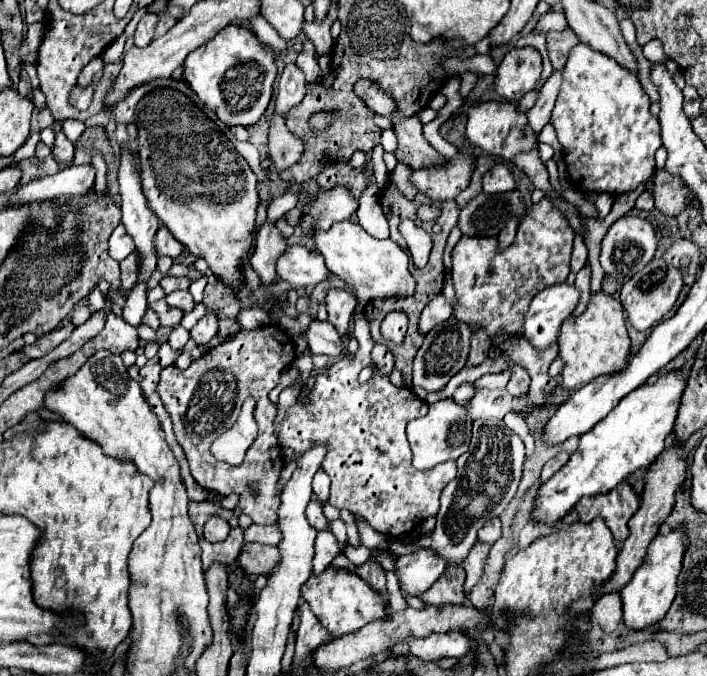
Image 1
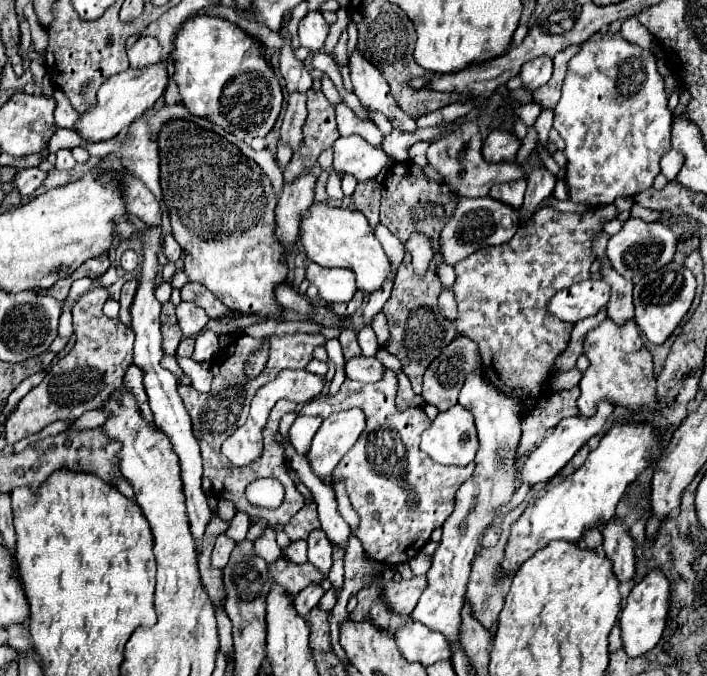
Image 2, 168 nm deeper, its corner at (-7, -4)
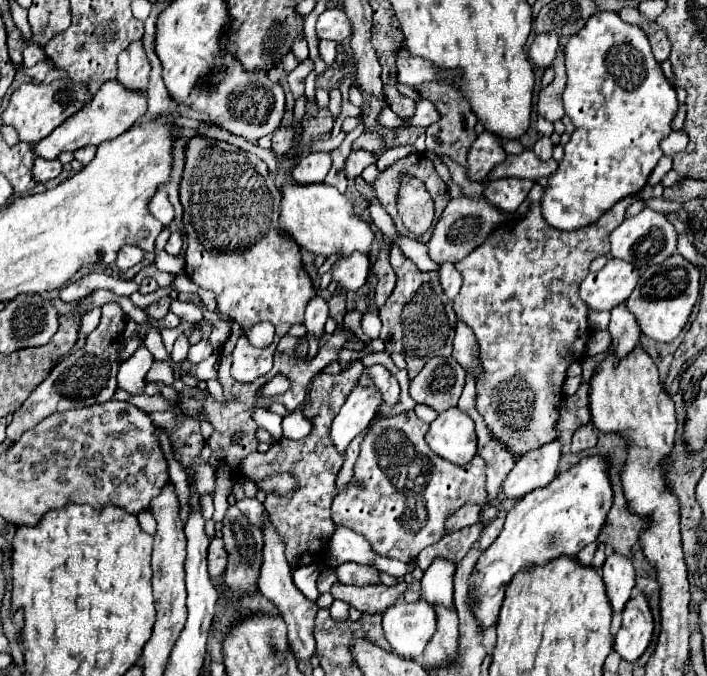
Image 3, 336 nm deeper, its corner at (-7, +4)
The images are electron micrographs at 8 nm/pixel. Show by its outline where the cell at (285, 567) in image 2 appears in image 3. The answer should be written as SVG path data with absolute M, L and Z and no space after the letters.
M343 563L337 567L339 573L339 581L345 585L357 585L357 587L365 587L365 585L377 585L381 583L379 573L371 567L363 567L357 563Z

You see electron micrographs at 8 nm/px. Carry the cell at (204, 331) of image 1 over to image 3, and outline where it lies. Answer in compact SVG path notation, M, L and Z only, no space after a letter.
M203 339L203 341L199 341L199 343L195 343L195 345L189 347L189 357L187 357L187 359L189 359L191 363L201 363L201 361L205 361L211 353L213 353L211 343L209 343L207 339Z

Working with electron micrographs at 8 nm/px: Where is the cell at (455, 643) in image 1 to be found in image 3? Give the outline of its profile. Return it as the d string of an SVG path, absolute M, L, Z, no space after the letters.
M393 603L383 615L383 633L393 651L407 659L417 659L435 633L435 611L429 603Z

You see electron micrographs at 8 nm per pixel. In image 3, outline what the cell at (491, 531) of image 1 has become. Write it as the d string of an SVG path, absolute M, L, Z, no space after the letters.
M495 517L485 529L483 529L483 533L481 533L481 537L479 537L479 541L475 543L475 547L479 547L479 551L483 551L483 549L487 549L495 539L497 539L497 535L501 533L501 529L503 529L503 523L505 523L505 519L503 517Z

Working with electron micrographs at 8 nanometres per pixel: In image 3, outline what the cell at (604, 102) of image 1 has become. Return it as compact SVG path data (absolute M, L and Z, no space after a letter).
M597 11L579 33L569 37L565 43L565 67L569 81L563 91L563 103L565 113L573 119L577 129L565 145L565 157L559 169L549 177L547 191L541 197L541 213L551 227L577 231L579 227L595 223L619 199L637 195L647 185L651 171L663 155L659 143L671 133L671 119L679 103L675 89L651 53L645 33L637 25L619 19L615 11Z

